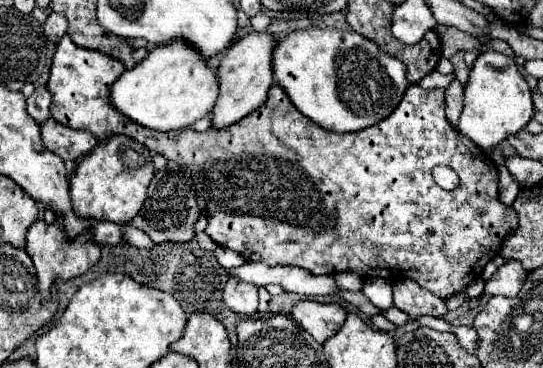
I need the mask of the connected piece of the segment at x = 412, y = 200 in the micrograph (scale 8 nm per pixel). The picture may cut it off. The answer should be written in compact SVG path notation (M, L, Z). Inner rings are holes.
M64 35L60 39L60 43L58 43L58 49L56 49L56 55L54 55L54 61L52 61L52 69L50 69L50 79L48 79L48 85L46 85L46 89L52 93L52 117L58 123L68 125L72 129L86 129L86 131L94 133L98 141L104 141L104 139L108 139L112 135L132 137L138 143L146 145L150 151L156 151L156 153L164 155L170 161L184 163L184 167L190 167L190 171L194 175L194 181L196 181L196 191L206 199L206 207L208 207L208 213L210 213L206 233L212 237L212 241L216 241L218 245L228 247L228 249L240 253L246 261L264 261L268 265L296 265L296 267L302 267L302 269L306 269L306 271L310 271L314 275L332 275L332 273L338 273L338 271L352 271L352 273L360 275L362 279L386 279L390 283L398 283L402 279L412 279L420 287L424 287L424 289L432 291L434 295L438 295L440 299L450 299L456 293L464 291L472 281L480 279L484 265L500 253L500 247L506 241L506 237L518 227L518 215L516 215L514 207L506 207L498 199L498 169L492 163L492 159L488 157L488 153L482 151L480 147L476 147L468 137L460 135L460 131L454 129L448 123L446 113L444 113L444 89L430 89L430 91L426 91L426 89L422 89L418 85L410 85L406 95L404 95L404 99L400 101L400 105L396 107L396 111L390 117L382 119L380 123L376 123L376 125L372 125L372 127L368 127L364 131L360 129L360 131L354 131L354 133L330 133L330 131L318 127L306 115L302 115L290 103L288 95L284 95L284 91L278 85L272 85L270 91L268 91L268 99L266 99L266 103L260 109L252 111L250 115L246 115L244 119L240 119L238 123L234 123L234 125L230 125L226 129L210 127L208 131L198 133L198 131L192 131L188 127L188 129L178 131L178 133L160 135L160 133L148 131L144 127L136 127L136 123L128 123L128 119L124 119L108 103L108 89L112 87L112 83L122 73L124 73L124 65L116 63L116 59L108 59L108 55L100 55L100 51L84 51L84 49L76 47L68 39L68 35ZM434 165L446 165L446 167L454 169L458 173L458 177L460 177L460 185L454 191L440 189L434 183L434 179L432 179L432 167ZM246 169L250 169L256 177L262 175L264 181L260 183L260 179L258 179L258 183L254 183L254 181L246 179L246 175L244 175Z

